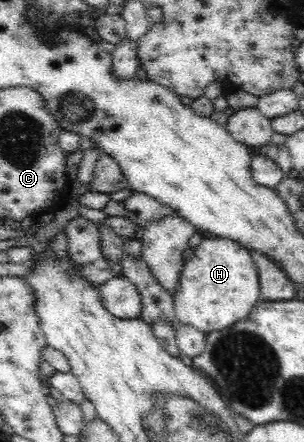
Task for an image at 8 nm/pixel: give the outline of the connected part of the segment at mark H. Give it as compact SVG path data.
M227 238L203 239L192 259L185 263L180 287L173 297L178 321L207 334L248 317L252 307L261 300L258 273L248 253L238 242Z

